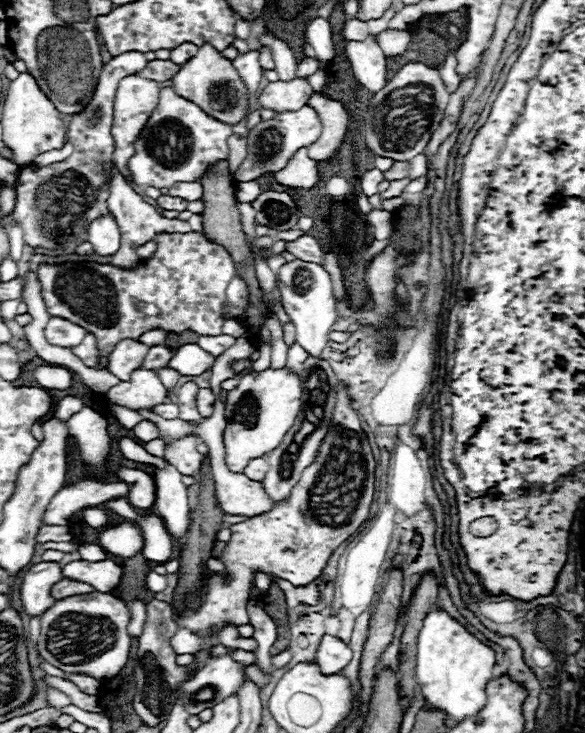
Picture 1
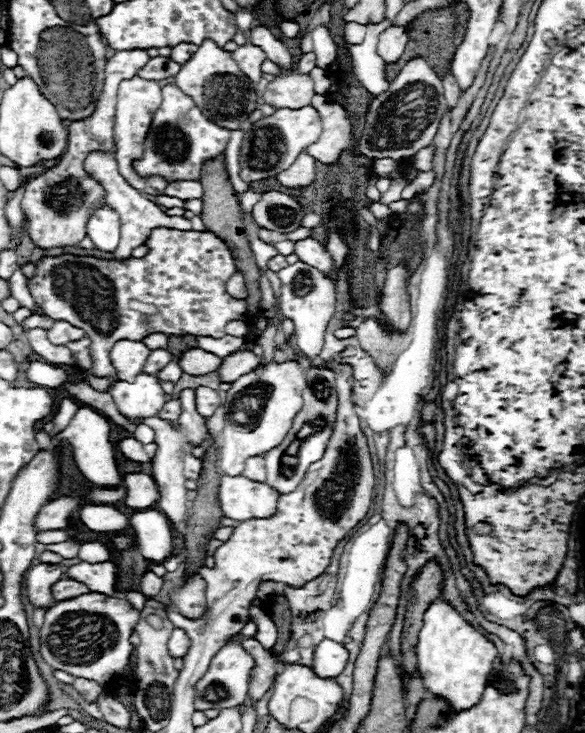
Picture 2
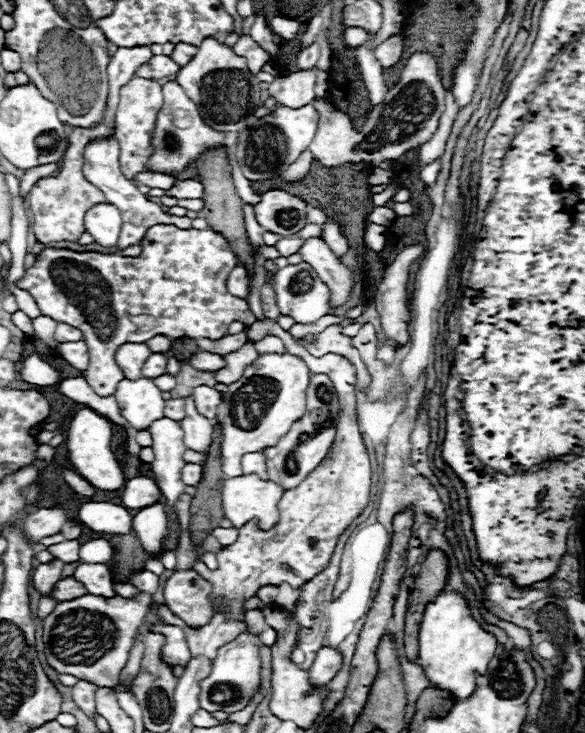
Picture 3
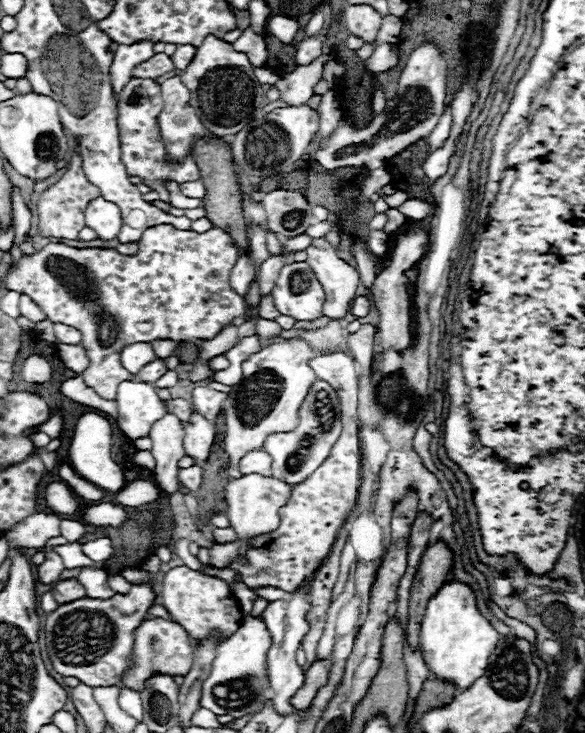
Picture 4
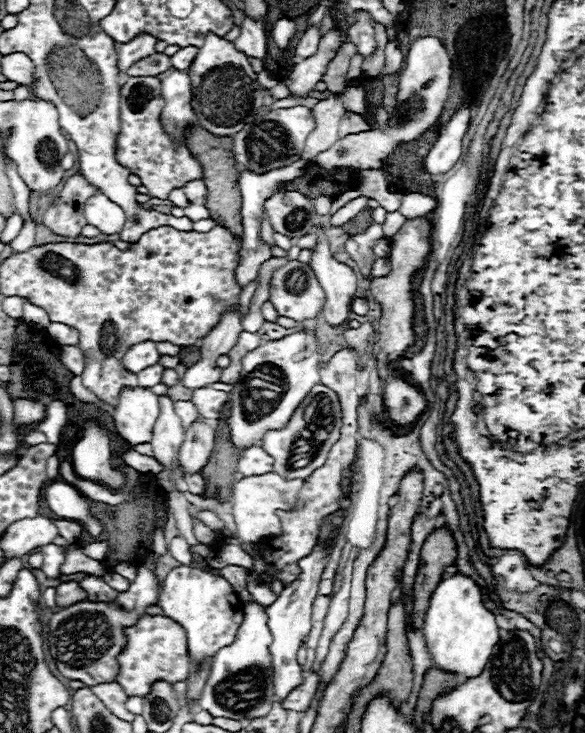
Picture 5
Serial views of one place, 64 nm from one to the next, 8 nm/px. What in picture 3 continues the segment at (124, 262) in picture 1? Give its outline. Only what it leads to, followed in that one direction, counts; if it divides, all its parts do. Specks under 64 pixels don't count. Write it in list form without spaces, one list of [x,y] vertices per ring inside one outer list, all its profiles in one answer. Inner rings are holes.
[[[114,134],[108,136],[108,138],[96,138],[96,140],[92,140],[84,148],[84,176],[104,192],[106,202],[116,204],[116,208],[120,208],[120,214],[122,214],[122,230],[120,230],[120,238],[118,238],[118,248],[128,248],[132,244],[138,244],[144,238],[144,232],[150,226],[156,226],[156,224],[172,224],[172,226],[182,228],[182,230],[192,228],[192,220],[190,218],[166,214],[158,204],[150,202],[136,188],[136,184],[130,182],[122,174],[120,160],[118,158],[120,158],[120,146],[118,146],[118,140],[114,138]]]

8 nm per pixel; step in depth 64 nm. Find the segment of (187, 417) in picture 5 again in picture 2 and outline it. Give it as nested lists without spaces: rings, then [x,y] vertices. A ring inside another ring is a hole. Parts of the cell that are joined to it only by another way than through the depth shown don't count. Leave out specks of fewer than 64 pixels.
[[[168,400],[168,402],[164,404],[162,412],[160,412],[160,418],[176,422],[176,420],[180,418],[180,414],[182,414],[182,406],[180,406],[180,400]]]

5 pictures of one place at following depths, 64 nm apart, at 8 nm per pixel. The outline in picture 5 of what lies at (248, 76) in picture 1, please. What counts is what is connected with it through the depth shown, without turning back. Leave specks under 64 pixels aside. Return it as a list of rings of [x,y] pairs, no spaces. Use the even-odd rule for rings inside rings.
[[[246,16],[240,28],[242,28],[240,36],[234,40],[236,48],[240,48],[240,52],[244,52],[246,56],[264,58],[266,56],[266,30],[264,30],[264,20],[254,20],[254,18]]]

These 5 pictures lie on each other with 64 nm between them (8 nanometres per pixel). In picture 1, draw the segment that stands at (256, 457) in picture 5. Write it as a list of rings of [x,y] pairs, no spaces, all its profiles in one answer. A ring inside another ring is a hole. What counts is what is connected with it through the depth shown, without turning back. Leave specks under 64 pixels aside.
[[[254,458],[254,460],[250,460],[248,466],[244,468],[244,474],[246,474],[250,480],[262,482],[266,470],[268,470],[268,462],[266,462],[264,458]]]

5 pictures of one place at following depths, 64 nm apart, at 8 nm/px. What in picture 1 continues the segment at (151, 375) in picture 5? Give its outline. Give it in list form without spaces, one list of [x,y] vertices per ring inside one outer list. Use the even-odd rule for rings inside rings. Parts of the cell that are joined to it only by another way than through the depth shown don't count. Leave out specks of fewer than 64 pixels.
[[[152,346],[148,350],[148,356],[144,358],[142,366],[148,368],[148,370],[158,370],[158,368],[164,368],[172,360],[172,356],[174,356],[174,350],[170,350],[170,348],[166,348],[166,346]]]

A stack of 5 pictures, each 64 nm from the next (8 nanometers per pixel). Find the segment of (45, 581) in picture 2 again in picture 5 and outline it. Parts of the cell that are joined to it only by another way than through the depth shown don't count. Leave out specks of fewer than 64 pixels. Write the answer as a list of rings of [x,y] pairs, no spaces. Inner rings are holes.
[[[46,544],[46,546],[40,546],[40,554],[44,556],[44,564],[42,564],[42,572],[48,576],[48,578],[58,578],[60,576],[60,566],[64,564],[64,558],[66,558],[66,550],[68,546],[56,546],[56,544]]]

